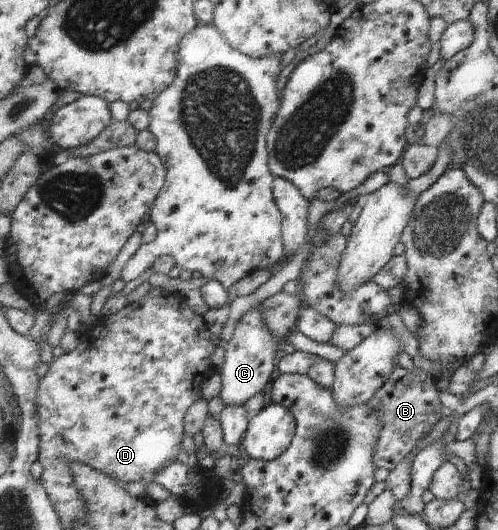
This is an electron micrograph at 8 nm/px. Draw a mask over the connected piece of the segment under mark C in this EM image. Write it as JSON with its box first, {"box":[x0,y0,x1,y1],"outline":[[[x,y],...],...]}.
{"box":[219,303,281,407],"outline":[[[259,303],[239,319],[233,337],[225,347],[224,363],[220,369],[222,387],[219,393],[225,407],[245,405],[251,397],[261,393],[269,385],[273,369],[277,366],[281,355],[281,345],[277,343],[261,315],[261,304]]]}

